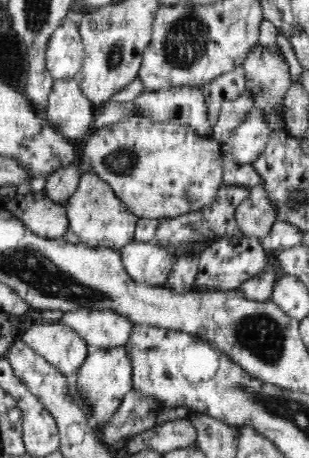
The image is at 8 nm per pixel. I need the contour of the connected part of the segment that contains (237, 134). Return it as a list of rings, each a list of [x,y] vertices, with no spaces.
[[[249,118],[233,130],[229,141],[229,154],[238,164],[252,164],[265,151],[270,129],[264,122]]]

